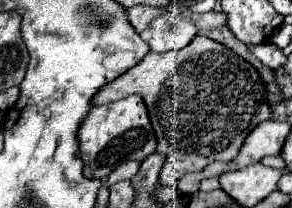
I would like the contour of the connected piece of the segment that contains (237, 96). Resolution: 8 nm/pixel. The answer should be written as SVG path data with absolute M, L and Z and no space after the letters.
M194 36L192 42L178 52L164 52L164 54L148 52L142 62L138 62L134 68L118 76L118 80L112 80L104 88L100 88L92 98L92 106L116 102L130 94L142 96L148 108L152 128L158 138L158 152L166 156L162 178L160 178L164 186L174 186L184 174L198 172L206 168L210 162L232 160L240 152L240 146L244 144L248 132L252 132L260 122L270 118L266 88L258 72L250 64L246 64L238 54L234 54L226 46L206 36Z

